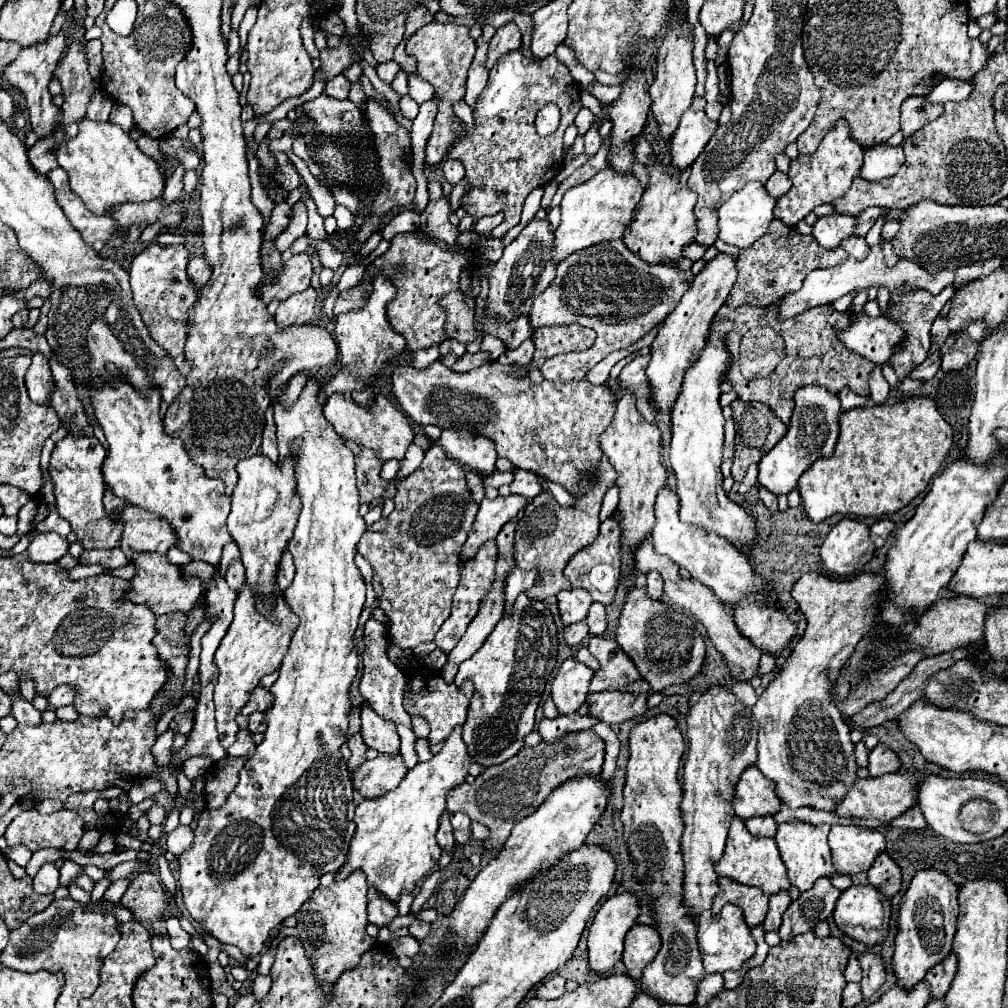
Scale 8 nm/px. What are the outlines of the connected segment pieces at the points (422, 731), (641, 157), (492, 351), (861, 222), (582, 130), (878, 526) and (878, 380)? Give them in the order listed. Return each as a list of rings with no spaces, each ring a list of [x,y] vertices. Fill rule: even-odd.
[[[411,716],[411,723],[413,727],[413,732],[418,738],[427,739],[430,733],[430,727],[428,722],[420,716]]]
[[[639,135],[639,139],[635,137],[633,139],[635,141],[635,145],[633,145],[633,155],[635,155],[635,159],[639,161],[639,163],[647,163],[647,155],[651,155],[653,153],[653,147],[651,147],[651,143],[643,137],[643,135]]]
[[[484,333],[481,342],[481,351],[486,351],[490,354],[490,361],[497,361],[499,356],[505,351],[505,346],[501,339]]]
[[[869,207],[867,211],[861,211],[861,213],[857,215],[855,237],[865,237],[867,231],[871,229],[871,225],[875,223],[875,219],[877,219],[879,215],[883,215],[883,213],[887,213],[887,209],[883,209],[883,207]]]
[[[583,107],[583,109],[579,111],[579,115],[575,117],[575,125],[577,125],[577,129],[579,129],[579,135],[585,135],[593,121],[595,121],[595,115],[593,115],[587,107]]]
[[[887,519],[873,523],[871,525],[871,541],[875,543],[875,547],[883,547],[887,537],[893,533],[893,529],[895,529],[893,521],[887,521]]]
[[[875,365],[873,371],[871,371],[871,377],[869,377],[869,389],[871,389],[871,399],[873,399],[873,403],[877,403],[877,405],[885,403],[887,393],[889,393],[889,383],[885,381],[885,377],[883,377],[879,365]]]

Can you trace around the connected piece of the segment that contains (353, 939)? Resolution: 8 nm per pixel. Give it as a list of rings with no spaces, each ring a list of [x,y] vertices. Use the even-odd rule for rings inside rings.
[[[353,871],[347,879],[335,881],[329,887],[317,887],[313,895],[303,903],[297,917],[299,939],[313,957],[315,975],[321,981],[323,991],[329,993],[331,983],[359,963],[361,951],[375,945],[375,939],[367,935],[367,877],[363,871]]]

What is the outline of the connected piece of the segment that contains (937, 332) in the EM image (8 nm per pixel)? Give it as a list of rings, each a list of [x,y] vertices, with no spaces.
[[[937,317],[935,323],[933,323],[933,329],[931,329],[931,351],[937,351],[943,341],[947,339],[949,335],[949,327],[947,327],[947,319],[945,317]]]

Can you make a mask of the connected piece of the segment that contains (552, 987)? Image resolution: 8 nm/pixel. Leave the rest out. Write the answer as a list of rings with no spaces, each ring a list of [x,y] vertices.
[[[555,975],[555,977],[547,979],[547,981],[537,989],[535,997],[539,997],[539,999],[557,999],[557,997],[561,997],[561,995],[565,993],[565,983],[567,983],[565,977]]]

